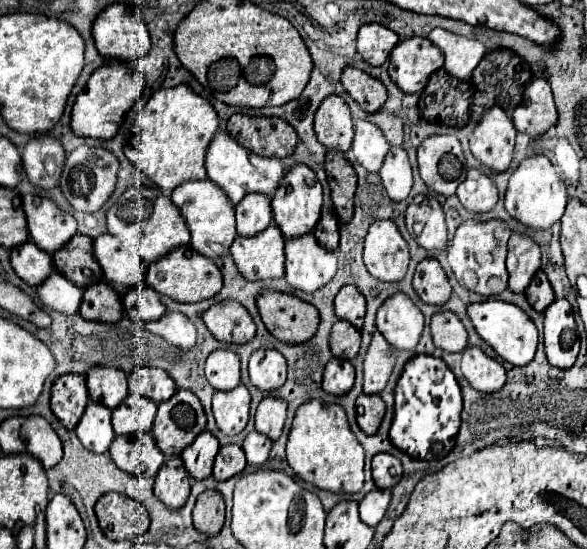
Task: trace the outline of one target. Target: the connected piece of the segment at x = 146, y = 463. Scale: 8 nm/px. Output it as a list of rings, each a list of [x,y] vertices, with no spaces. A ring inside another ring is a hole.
[[[142,432],[142,436],[116,436],[108,452],[120,470],[134,476],[156,476],[164,464],[164,454],[156,448],[150,432]]]

